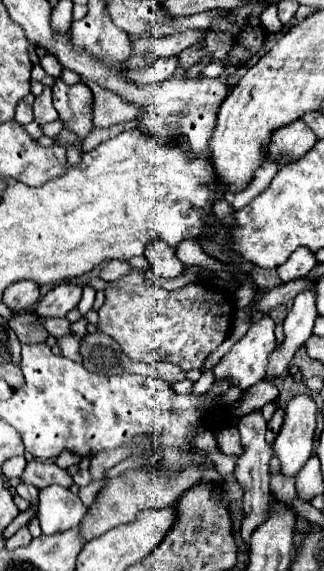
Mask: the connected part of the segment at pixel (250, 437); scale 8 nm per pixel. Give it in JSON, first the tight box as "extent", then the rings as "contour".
{"extent":[236,412,274,542],"contour":[[[252,412],[248,416],[242,416],[238,420],[238,430],[242,436],[242,446],[244,446],[244,454],[238,456],[238,466],[236,466],[236,480],[240,482],[240,486],[244,488],[244,520],[242,520],[242,538],[248,542],[252,530],[262,524],[268,516],[268,504],[274,500],[272,492],[268,488],[268,462],[272,458],[272,446],[264,440],[266,434],[266,420],[262,418],[260,412]]]}

